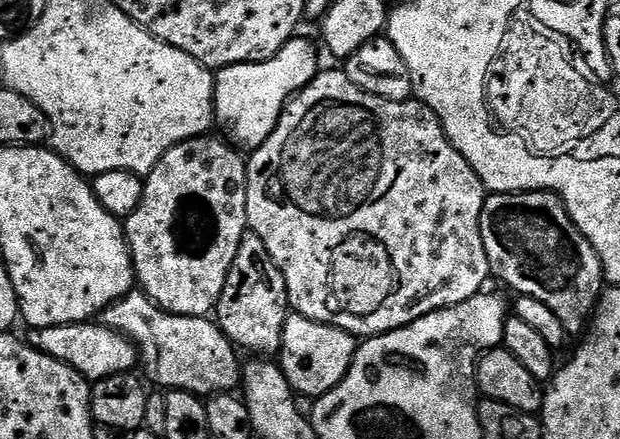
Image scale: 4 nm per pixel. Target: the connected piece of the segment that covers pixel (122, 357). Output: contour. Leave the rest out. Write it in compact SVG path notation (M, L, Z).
M78 321L74 325L53 325L31 332L28 340L42 353L52 355L52 359L60 359L80 371L87 381L93 383L108 375L129 373L137 370L140 365L138 348L129 337L109 329L101 323Z

